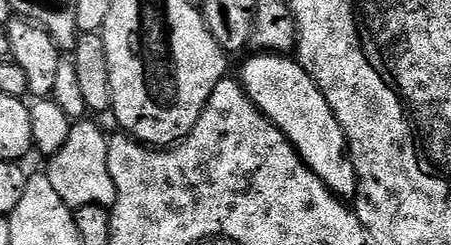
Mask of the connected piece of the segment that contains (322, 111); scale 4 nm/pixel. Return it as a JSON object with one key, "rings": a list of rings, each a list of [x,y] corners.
{"rings":[[[266,52],[256,55],[237,73],[238,81],[243,83],[243,90],[249,100],[253,100],[255,107],[289,139],[303,163],[334,194],[344,200],[354,199],[355,186],[359,181],[351,156],[347,153],[347,137],[315,81],[303,71],[294,57]]]}

